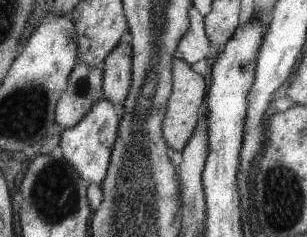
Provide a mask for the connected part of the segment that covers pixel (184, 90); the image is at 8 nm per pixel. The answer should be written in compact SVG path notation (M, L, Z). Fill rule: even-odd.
M176 58L173 66L174 90L167 106L167 118L163 120L163 136L174 150L182 152L195 134L200 120L200 106L206 96L206 82L202 75L196 74L184 60Z

